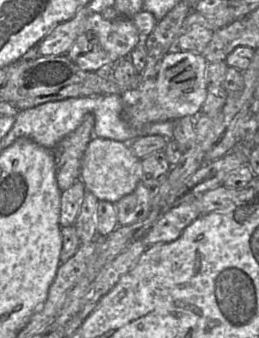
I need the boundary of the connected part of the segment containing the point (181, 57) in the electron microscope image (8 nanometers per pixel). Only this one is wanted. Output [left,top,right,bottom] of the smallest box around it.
[122,49,208,129]

